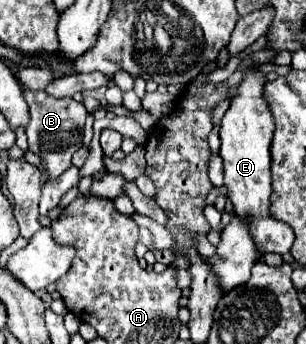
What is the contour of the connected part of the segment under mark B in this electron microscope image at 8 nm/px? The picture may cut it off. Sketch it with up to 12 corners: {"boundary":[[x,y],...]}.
{"boundary":[[23,89],[29,151],[55,179],[81,147],[87,109]]}

